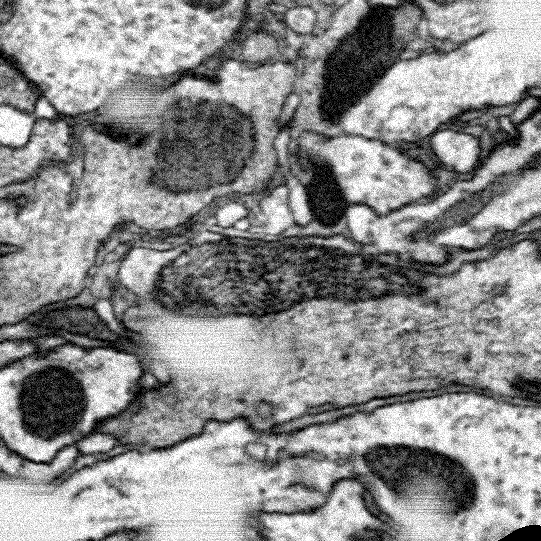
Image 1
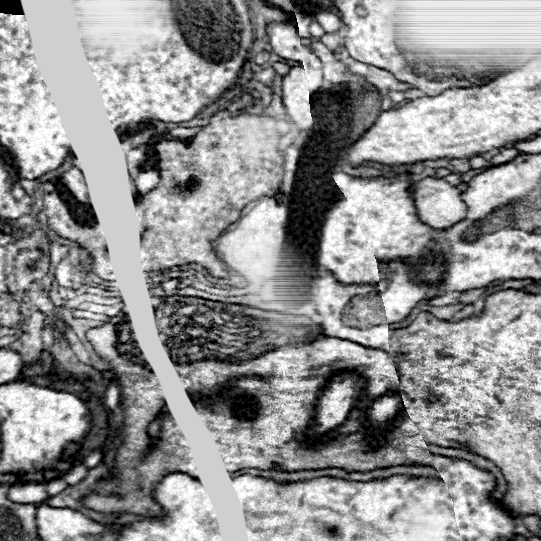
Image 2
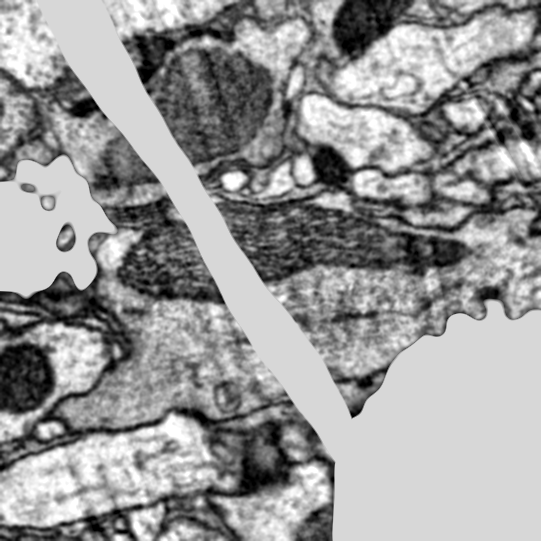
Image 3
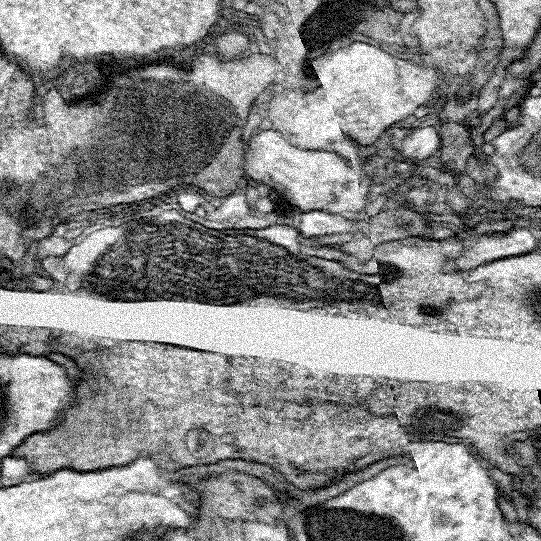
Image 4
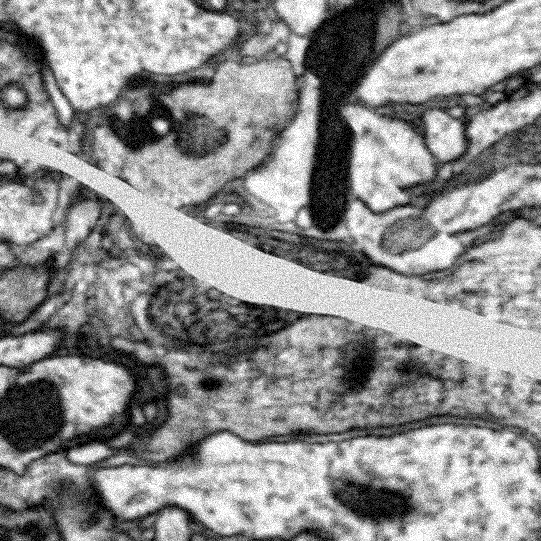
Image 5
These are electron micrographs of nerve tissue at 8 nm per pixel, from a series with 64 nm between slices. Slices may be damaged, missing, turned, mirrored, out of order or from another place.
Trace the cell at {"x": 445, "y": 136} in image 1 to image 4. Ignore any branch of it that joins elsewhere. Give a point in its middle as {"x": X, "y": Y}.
{"x": 418, "y": 145}

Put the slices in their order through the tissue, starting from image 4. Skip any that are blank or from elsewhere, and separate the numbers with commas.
4, 3, 1, 5, 2

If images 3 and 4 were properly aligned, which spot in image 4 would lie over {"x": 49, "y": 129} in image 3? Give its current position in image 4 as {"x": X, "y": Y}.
{"x": 42, "y": 119}

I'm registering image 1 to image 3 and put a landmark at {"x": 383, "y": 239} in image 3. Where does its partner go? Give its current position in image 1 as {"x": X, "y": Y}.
{"x": 377, "y": 276}

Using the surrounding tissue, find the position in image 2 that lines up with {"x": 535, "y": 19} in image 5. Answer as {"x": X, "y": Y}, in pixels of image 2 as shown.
{"x": 524, "y": 93}

